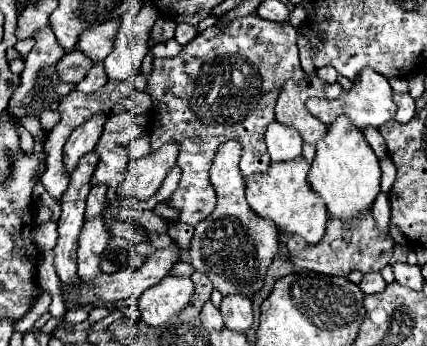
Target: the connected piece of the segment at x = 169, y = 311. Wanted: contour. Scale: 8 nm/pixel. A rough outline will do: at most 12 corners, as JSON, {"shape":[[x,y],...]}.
{"shape":[[165,276],[139,299],[141,319],[161,326],[193,296],[191,278]]}

